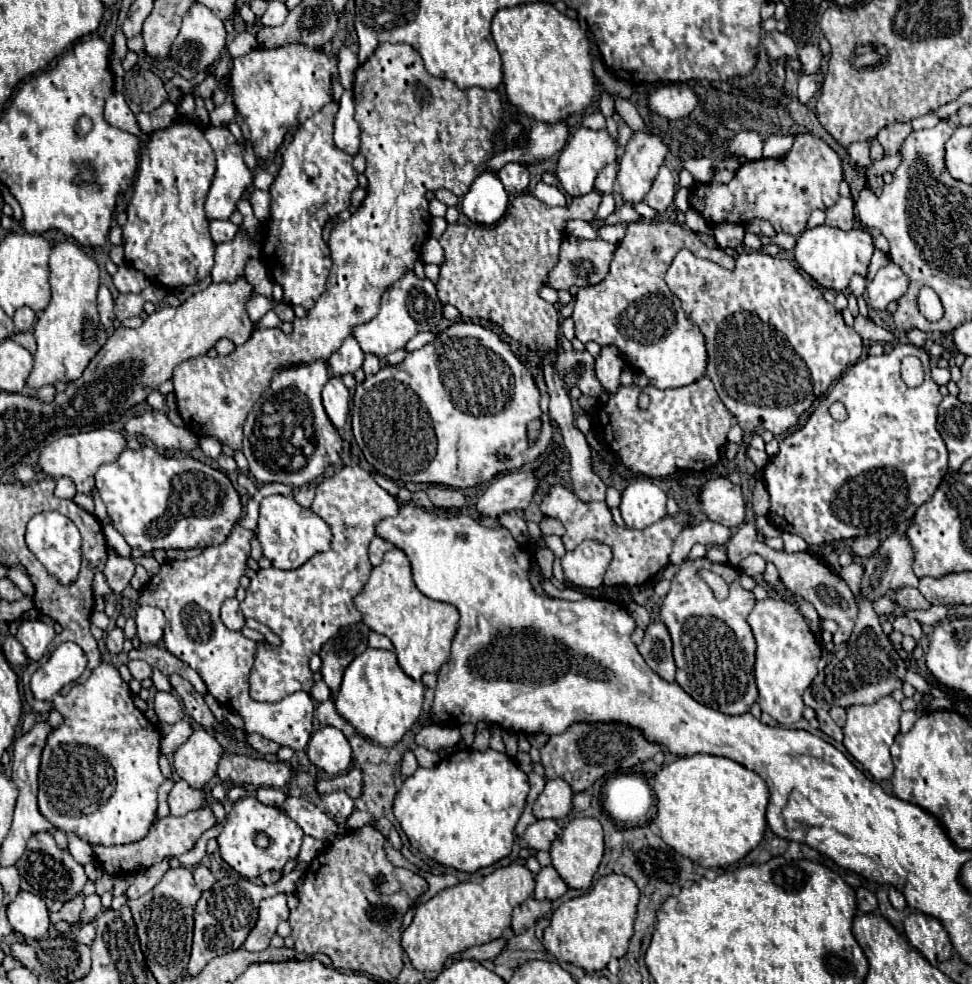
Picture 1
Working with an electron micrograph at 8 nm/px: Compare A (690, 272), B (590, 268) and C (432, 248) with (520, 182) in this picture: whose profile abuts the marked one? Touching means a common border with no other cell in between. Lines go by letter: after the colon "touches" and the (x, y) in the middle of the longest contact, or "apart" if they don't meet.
A: apart
B: apart
C: apart

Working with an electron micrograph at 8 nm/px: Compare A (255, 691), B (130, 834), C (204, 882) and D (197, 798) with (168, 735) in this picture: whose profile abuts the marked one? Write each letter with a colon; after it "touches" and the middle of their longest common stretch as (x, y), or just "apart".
A: apart
B: touches (160, 738)
C: apart
D: apart

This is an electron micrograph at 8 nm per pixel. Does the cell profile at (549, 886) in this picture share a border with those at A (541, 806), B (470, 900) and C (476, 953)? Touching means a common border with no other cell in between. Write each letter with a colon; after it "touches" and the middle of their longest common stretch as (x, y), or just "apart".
A: apart
B: touches (534, 885)
C: apart

